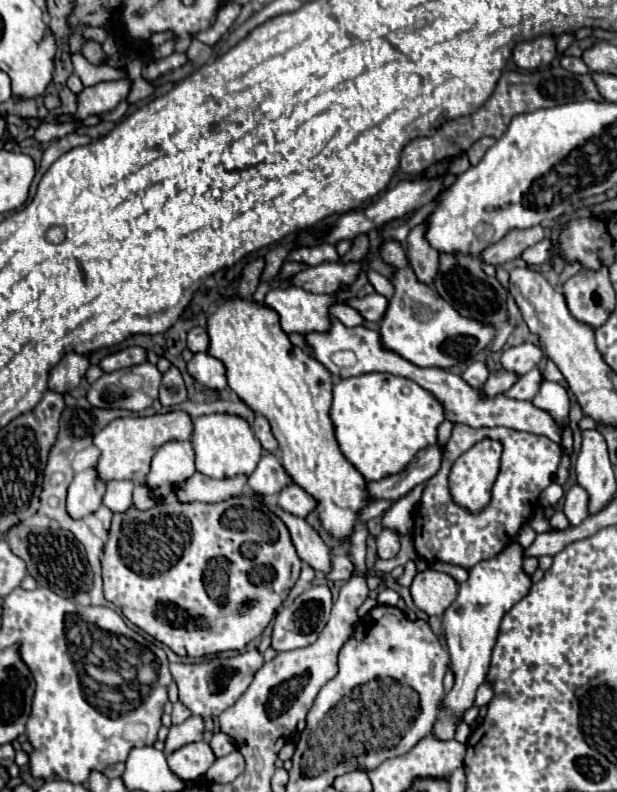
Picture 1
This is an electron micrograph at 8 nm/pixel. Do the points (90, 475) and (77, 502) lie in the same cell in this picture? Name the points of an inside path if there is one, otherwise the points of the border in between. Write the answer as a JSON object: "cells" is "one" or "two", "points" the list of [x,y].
{"cells":"one","points":[[78,487]]}

